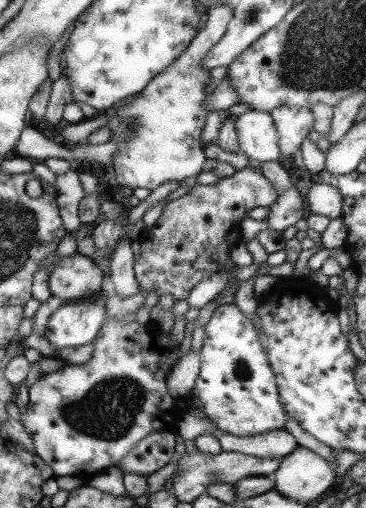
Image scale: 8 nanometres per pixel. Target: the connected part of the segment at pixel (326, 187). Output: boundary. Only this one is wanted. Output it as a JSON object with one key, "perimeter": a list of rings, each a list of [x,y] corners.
{"perimeter":[[[313,182],[306,193],[306,204],[312,214],[329,219],[341,216],[342,197],[333,183]]]}

